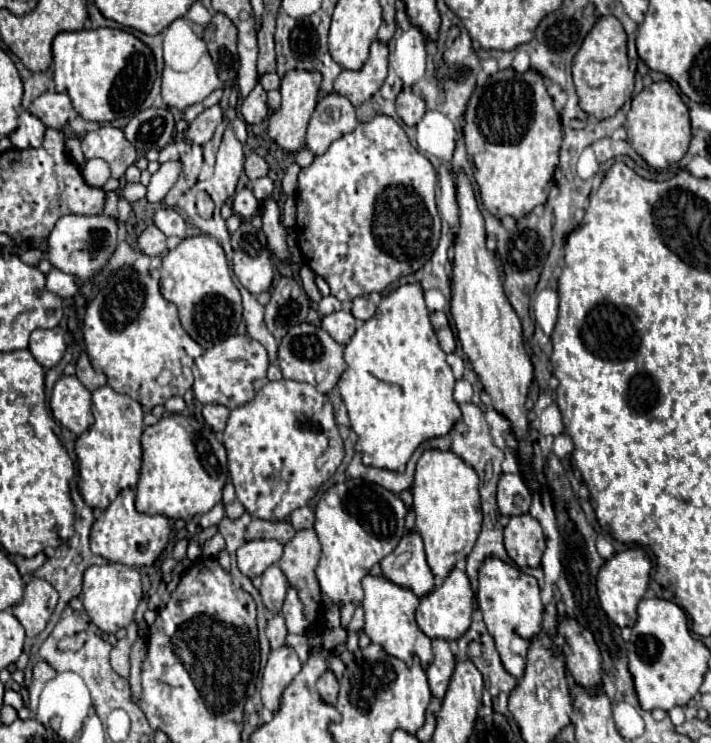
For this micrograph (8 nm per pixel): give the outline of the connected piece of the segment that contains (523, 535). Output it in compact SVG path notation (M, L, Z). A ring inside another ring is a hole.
M529 513L511 517L505 527L505 549L521 569L539 567L545 551L545 535L539 521Z

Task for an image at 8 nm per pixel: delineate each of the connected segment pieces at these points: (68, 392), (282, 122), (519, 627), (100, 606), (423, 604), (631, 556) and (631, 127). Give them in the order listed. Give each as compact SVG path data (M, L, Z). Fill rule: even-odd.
M63 375L55 383L49 403L53 417L75 435L81 435L93 423L91 393L75 375Z
M295 69L287 71L283 81L281 81L281 109L269 117L269 137L277 141L277 145L285 151L299 151L305 141L307 141L307 125L311 119L311 113L315 111L317 97L319 97L319 87L321 87L321 73L319 71L305 71L305 69Z
M485 557L481 569L479 569L479 591L477 591L477 603L483 613L483 621L487 625L487 631L517 631L521 639L529 639L541 631L541 613L543 603L539 597L539 583L535 577L523 573L519 567L511 567L509 563L497 559L497 557Z
M107 563L107 565L93 565L85 571L83 577L83 605L91 621L105 633L115 633L121 627L127 627L133 621L135 609L143 599L141 589L141 575L135 567L123 563Z
M453 567L441 585L437 585L431 593L421 597L417 607L417 625L431 639L443 637L447 641L453 641L453 639L459 639L469 629L471 613L473 613L473 589L469 585L465 571Z
M631 547L631 549L615 553L599 569L599 575L597 575L599 603L603 611L607 613L607 617L619 627L631 627L637 621L637 603L647 591L649 571L651 571L651 561L649 561L649 555L643 553L641 547Z
M669 81L651 83L631 101L631 111L627 113L625 131L629 145L645 159L649 167L667 169L669 165L679 163L689 149L691 143L689 109Z

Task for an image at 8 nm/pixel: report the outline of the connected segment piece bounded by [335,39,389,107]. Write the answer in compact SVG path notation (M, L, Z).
M375 39L371 43L371 55L365 61L365 65L359 71L343 69L335 79L335 91L347 97L355 107L359 107L363 101L373 97L377 89L383 85L387 77L387 57L389 57L387 43Z

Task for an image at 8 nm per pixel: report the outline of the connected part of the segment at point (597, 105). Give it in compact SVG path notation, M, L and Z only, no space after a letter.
M601 17L595 27L585 37L581 49L573 59L573 81L579 95L579 107L587 113L601 119L613 117L625 101L631 99L635 75L629 69L627 61L627 35L623 25L615 17Z

